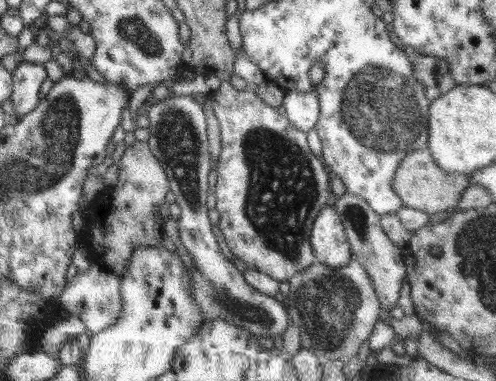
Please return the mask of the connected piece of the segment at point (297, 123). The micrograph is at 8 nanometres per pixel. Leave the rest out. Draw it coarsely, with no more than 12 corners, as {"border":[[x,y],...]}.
{"border":[[289,91],[284,115],[301,132],[320,115],[315,91]]}

